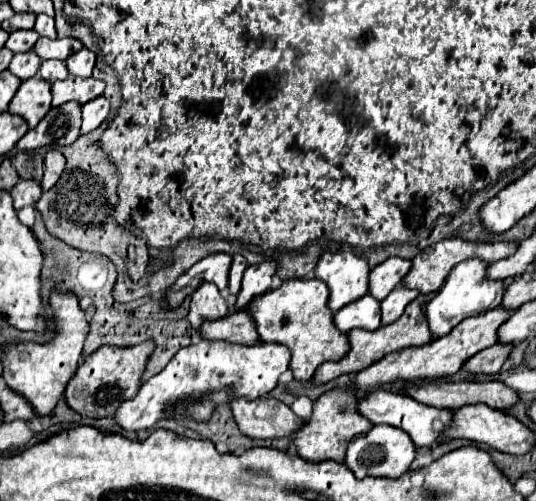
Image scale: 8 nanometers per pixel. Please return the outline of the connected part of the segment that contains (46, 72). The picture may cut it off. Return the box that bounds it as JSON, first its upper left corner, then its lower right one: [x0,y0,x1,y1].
[40,60,70,82]

